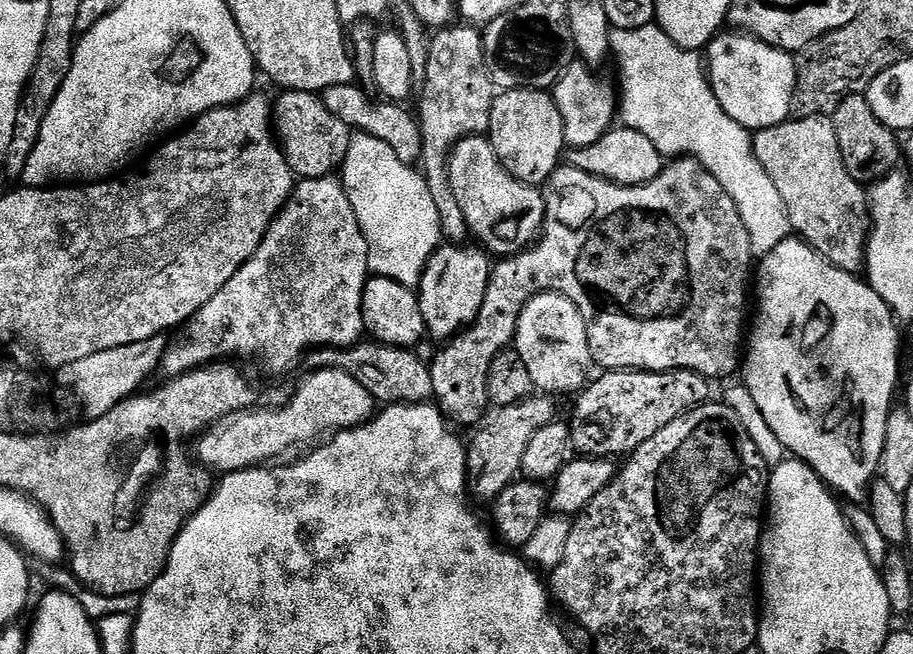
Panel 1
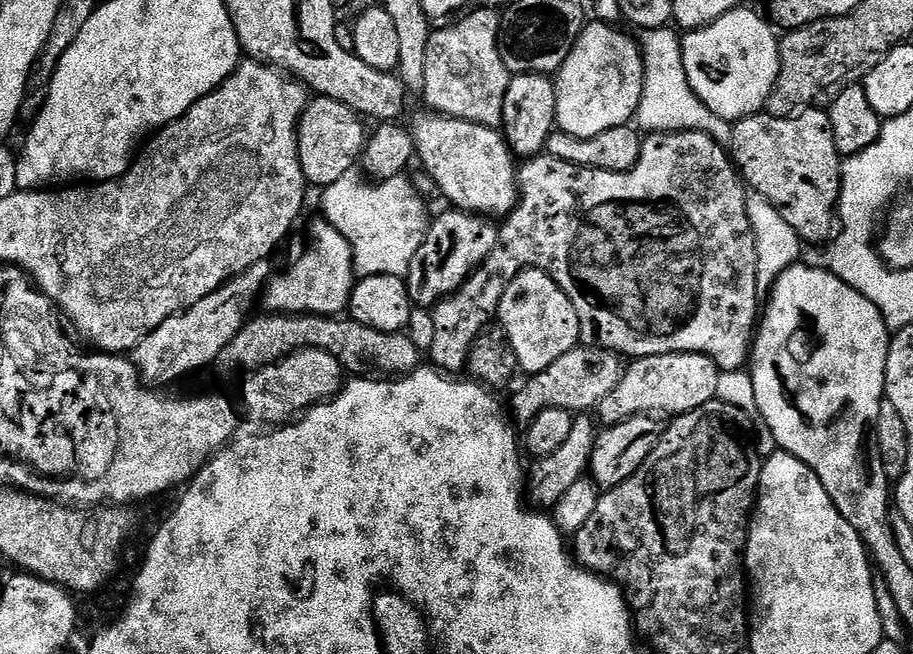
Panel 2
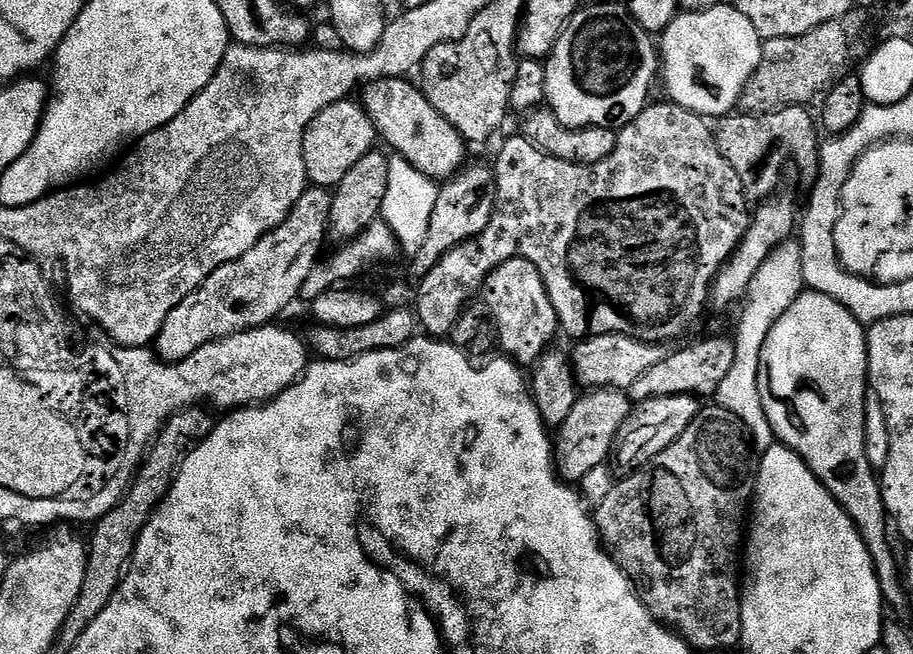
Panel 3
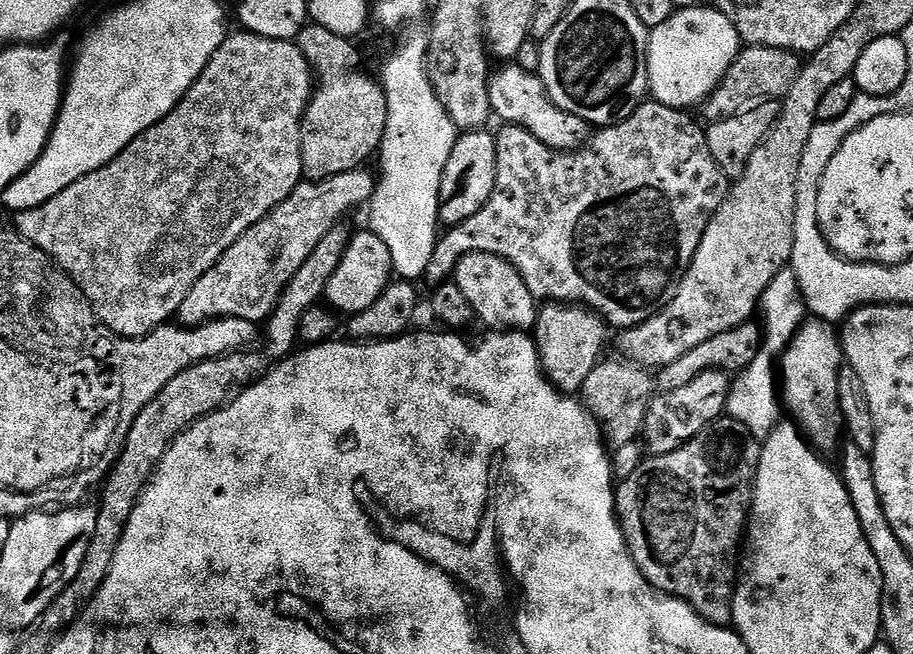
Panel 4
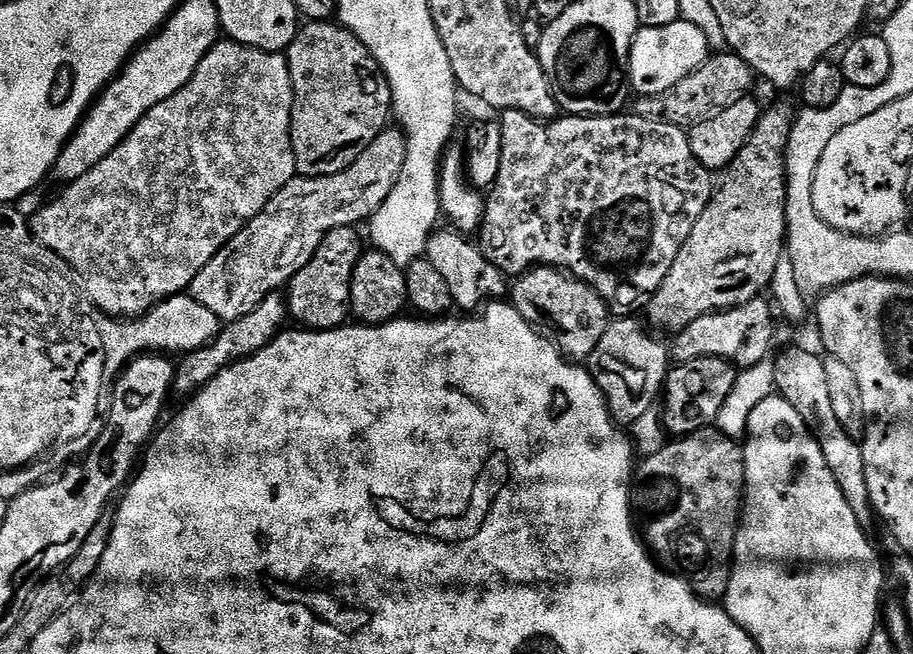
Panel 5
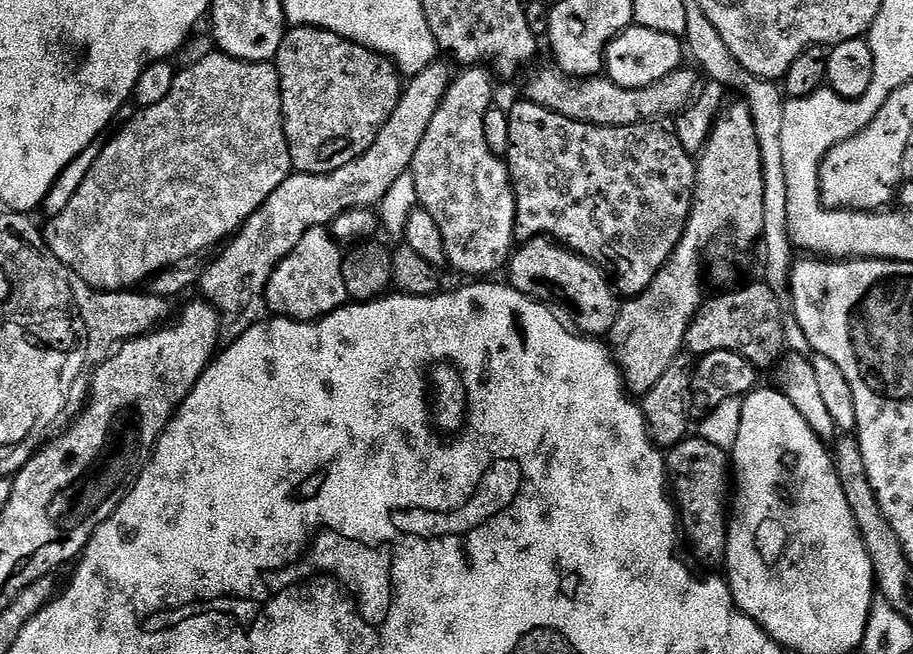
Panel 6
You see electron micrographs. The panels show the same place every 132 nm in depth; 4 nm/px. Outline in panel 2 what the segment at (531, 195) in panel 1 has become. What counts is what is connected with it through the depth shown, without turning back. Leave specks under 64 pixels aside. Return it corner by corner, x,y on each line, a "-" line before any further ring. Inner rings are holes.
424,110
410,123
415,159
432,179
435,191
449,200
453,209
485,218
503,218
516,209
517,161
507,140
497,129
474,122
433,114

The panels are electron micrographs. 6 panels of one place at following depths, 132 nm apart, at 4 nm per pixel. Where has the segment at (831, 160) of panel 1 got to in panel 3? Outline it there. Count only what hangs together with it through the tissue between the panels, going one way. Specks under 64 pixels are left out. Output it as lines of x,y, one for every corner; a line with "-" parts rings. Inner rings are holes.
807,107
779,108
777,112
767,112
764,116
751,114
729,114
715,125
716,145
734,166
734,174
742,178
744,192
753,201
763,202
777,191
780,184
780,167
787,162
788,156
796,163
796,168
808,182
816,179
816,171
820,169
821,137
816,137
818,124
808,113

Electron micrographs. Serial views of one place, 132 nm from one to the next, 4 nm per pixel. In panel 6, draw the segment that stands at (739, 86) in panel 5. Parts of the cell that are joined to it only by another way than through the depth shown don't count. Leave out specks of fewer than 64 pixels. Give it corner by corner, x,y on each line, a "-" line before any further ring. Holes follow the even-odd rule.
555,66
540,68
524,84
523,99
533,100
538,106
549,108
552,112
562,114
571,120
577,120
583,124
593,124
599,128
621,128
622,126
634,126
645,122
660,122
669,116
675,117
684,111
692,103
697,91
696,76
698,72
695,67
681,66
676,68
666,78
658,78
658,82
650,82
650,86
641,88
627,88
613,84
607,78
569,78

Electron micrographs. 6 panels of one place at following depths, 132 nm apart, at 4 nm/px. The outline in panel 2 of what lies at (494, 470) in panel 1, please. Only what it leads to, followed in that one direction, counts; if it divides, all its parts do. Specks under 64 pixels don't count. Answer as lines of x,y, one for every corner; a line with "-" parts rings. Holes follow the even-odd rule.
578,346
570,350
570,354
562,354
554,366
546,366
546,370
533,372
525,379
528,381
512,396
510,416
513,421
517,420
517,425
528,425
547,408
565,408
573,414
588,414
599,409
602,398
606,398
606,394
610,394
623,378
626,364
619,352
595,346
584,347

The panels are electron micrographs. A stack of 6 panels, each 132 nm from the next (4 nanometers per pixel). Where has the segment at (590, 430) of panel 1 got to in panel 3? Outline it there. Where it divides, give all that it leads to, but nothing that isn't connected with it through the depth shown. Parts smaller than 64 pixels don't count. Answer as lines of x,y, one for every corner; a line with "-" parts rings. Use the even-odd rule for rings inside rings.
712,336
709,340
700,340
697,344
692,344
689,348
682,349
681,352
669,351
664,356
662,362
658,362
658,366
646,370
646,374
642,374
642,378
638,378
638,382
634,382
634,386
630,390
631,399
639,402
641,400
649,400
650,398
666,398
667,396
715,397
720,385
725,381
726,374
736,365
734,362
735,354
735,339
728,337
727,340
724,336

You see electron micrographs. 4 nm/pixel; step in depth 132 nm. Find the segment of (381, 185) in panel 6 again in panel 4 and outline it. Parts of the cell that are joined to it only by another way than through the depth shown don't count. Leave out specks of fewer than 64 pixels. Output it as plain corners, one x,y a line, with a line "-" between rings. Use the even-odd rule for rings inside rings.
358,167
353,172
299,184
290,194
290,198
286,198
286,202
282,202
273,212
268,212
266,218
262,218
257,224
250,226
250,230
246,230
246,234
242,234
242,238
238,238
238,242
234,242
234,246
230,246
230,250
226,250
226,254
222,254
222,258
218,258
215,266
206,270
206,274
202,274
202,278
198,278
198,282
194,282
194,290
190,290
190,294
186,294
186,299
180,307
179,323
185,326
195,326
205,324
207,320
222,320
226,316
253,322
267,321
273,310
276,309
278,298
290,282
290,278
294,278
294,274
298,274
302,262
306,262
306,258
310,258
310,254
314,254
314,246
318,246
318,242
322,242
322,238
326,238
330,229
337,227
343,221
340,219
351,208
356,208
359,204
367,205
371,201
376,192
377,177
364,171
368,170

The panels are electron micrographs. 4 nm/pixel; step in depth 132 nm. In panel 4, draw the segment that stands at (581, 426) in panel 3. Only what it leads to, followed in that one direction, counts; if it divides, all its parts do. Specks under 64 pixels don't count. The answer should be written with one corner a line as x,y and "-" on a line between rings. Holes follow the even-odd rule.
601,359
594,370
590,370
584,383
582,403
598,425
607,447
614,450
626,446
626,442
636,440
643,433
648,401
654,395
654,376
649,369
633,364
631,360
608,359

